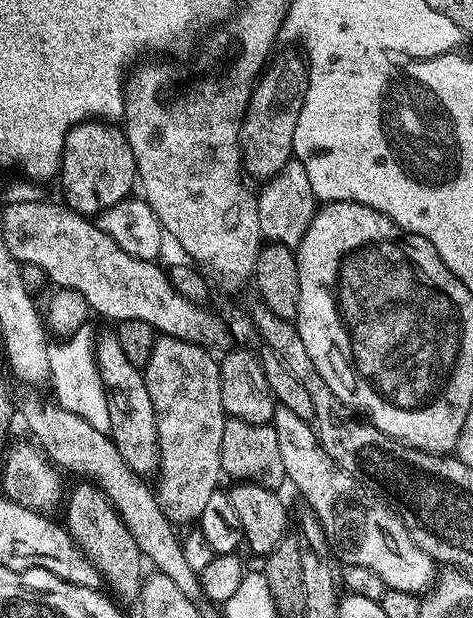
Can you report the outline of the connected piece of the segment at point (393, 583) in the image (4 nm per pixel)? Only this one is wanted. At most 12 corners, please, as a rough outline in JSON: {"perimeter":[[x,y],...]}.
{"perimeter":[[270,423],[287,483],[331,555],[385,589],[427,593],[438,565],[395,511],[371,520],[315,427]]}

